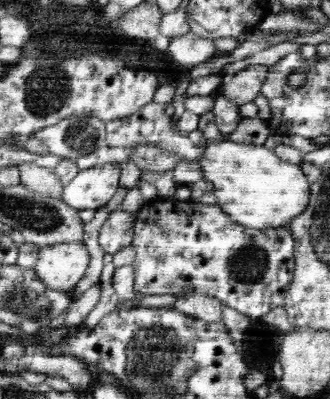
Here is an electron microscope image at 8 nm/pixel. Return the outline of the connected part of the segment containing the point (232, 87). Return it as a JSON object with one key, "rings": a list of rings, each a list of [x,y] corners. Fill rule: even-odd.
{"rings":[[[251,65],[237,74],[223,75],[218,93],[239,107],[251,103],[260,95],[268,68],[263,65]]]}

